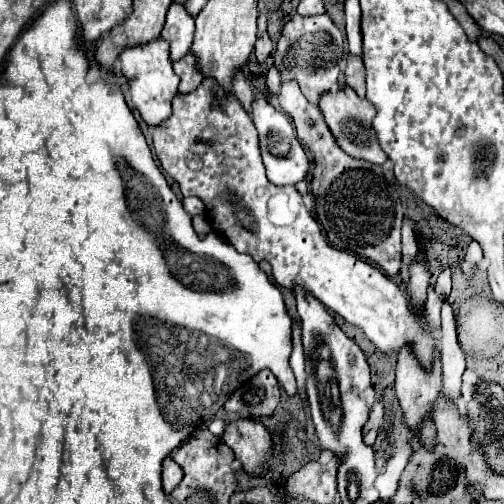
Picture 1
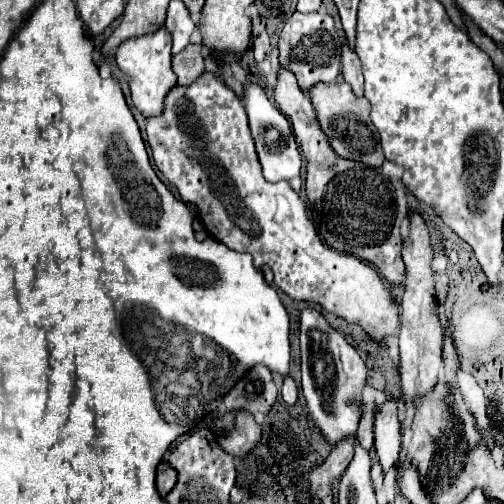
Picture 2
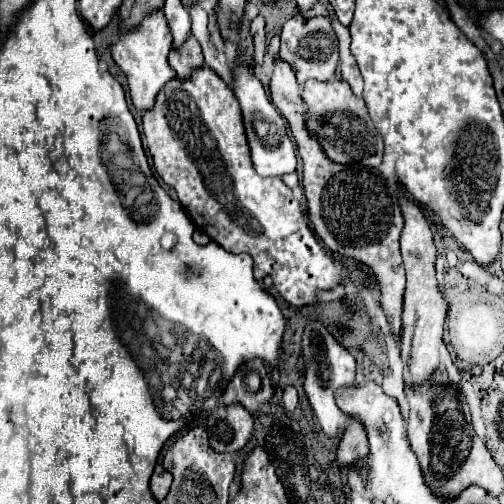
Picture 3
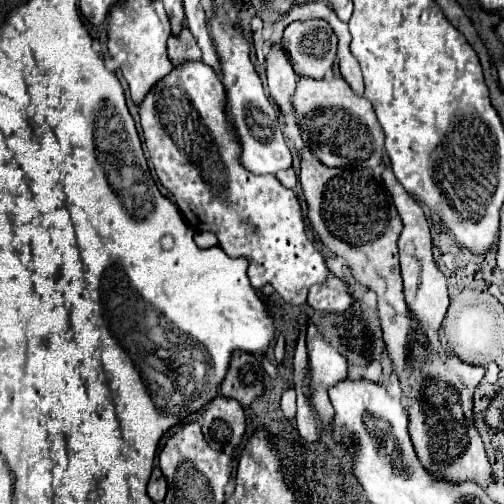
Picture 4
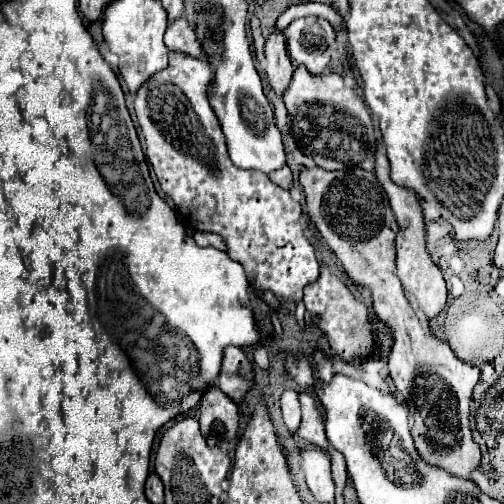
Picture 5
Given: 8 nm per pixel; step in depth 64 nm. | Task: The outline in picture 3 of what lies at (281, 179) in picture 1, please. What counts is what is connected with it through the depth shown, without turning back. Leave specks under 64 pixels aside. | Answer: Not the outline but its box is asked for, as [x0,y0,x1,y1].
[232,66,296,176]

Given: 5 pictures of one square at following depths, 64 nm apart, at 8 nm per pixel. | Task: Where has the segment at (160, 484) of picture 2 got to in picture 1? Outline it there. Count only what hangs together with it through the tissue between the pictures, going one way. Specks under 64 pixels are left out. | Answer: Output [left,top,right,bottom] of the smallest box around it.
[162,458,182,494]

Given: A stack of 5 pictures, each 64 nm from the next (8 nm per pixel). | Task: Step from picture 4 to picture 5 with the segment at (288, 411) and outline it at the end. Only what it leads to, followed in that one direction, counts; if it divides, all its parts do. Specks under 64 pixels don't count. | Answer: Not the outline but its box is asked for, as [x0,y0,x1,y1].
[280,390,300,434]

